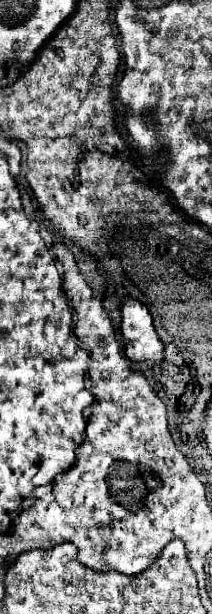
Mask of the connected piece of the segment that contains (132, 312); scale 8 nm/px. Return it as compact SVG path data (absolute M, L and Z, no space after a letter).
M125 298L121 336L131 362L163 362L163 342L153 328L149 310L141 302Z

